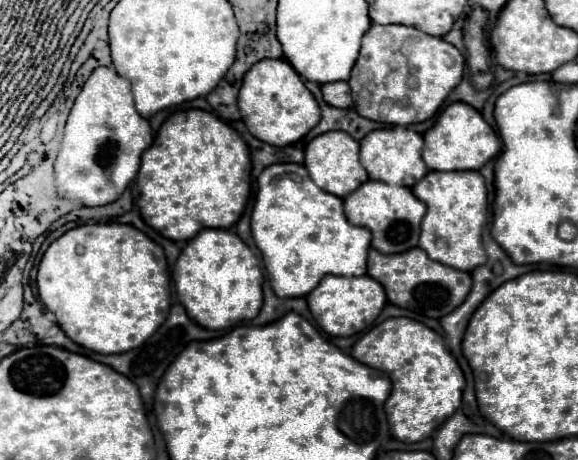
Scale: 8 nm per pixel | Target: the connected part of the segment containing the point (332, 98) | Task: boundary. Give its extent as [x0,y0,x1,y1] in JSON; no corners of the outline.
[321,81,353,109]

